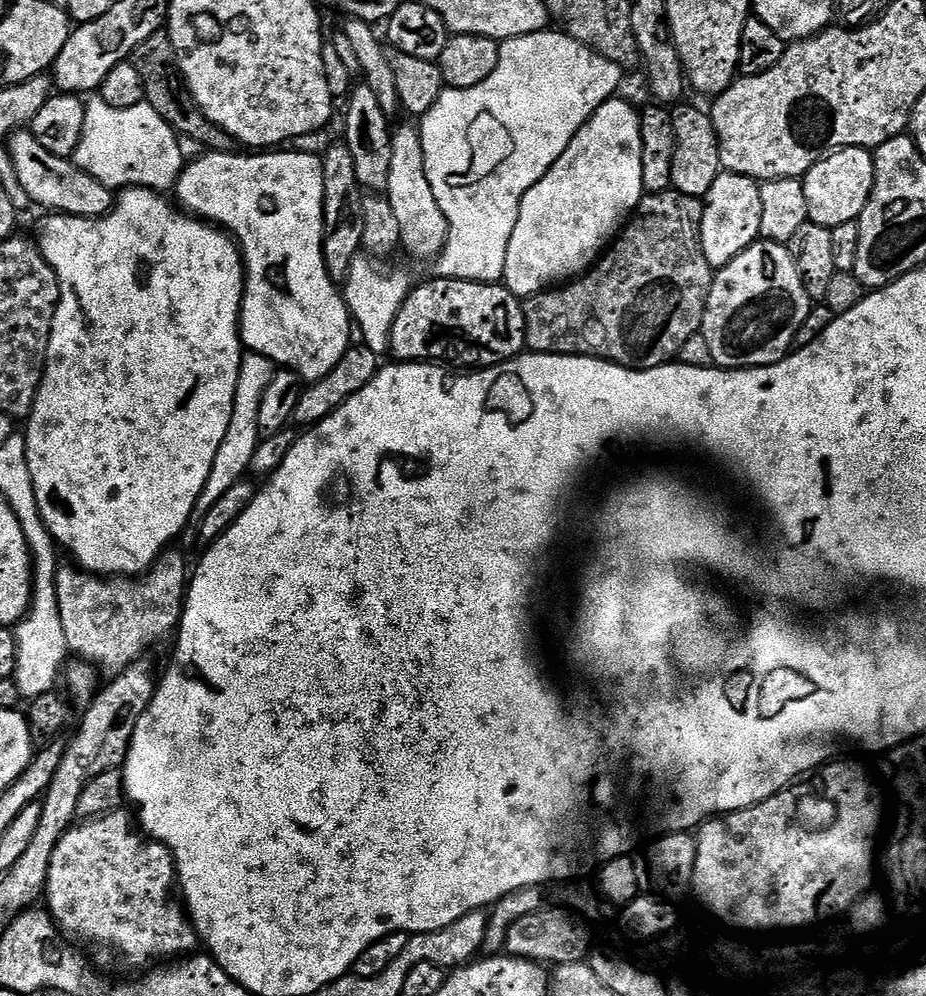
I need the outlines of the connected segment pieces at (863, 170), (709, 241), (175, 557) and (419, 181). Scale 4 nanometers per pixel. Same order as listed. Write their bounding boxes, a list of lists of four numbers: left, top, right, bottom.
[[802,148,874,229],[700,171,762,270],[56,550,186,674],[386,123,448,261]]

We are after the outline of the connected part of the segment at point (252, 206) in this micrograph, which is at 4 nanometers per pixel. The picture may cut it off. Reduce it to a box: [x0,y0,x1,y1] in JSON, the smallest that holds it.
[174,150,354,382]

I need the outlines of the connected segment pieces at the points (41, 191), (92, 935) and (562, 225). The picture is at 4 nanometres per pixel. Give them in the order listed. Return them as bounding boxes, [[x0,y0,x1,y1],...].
[[6,130,114,216],[44,810,198,969],[503,98,646,298]]

